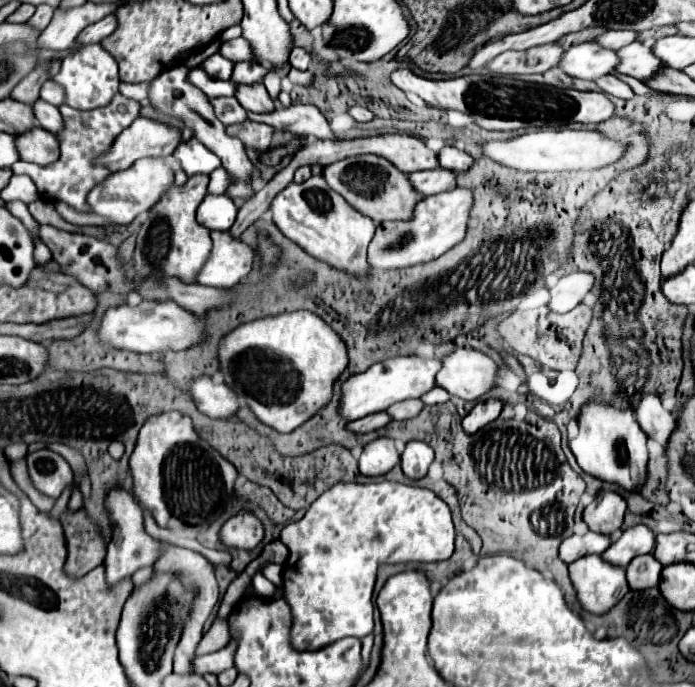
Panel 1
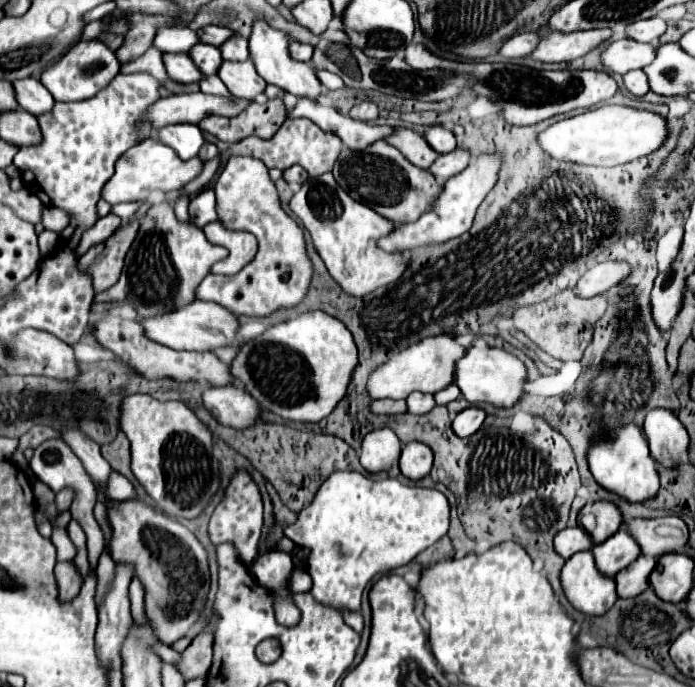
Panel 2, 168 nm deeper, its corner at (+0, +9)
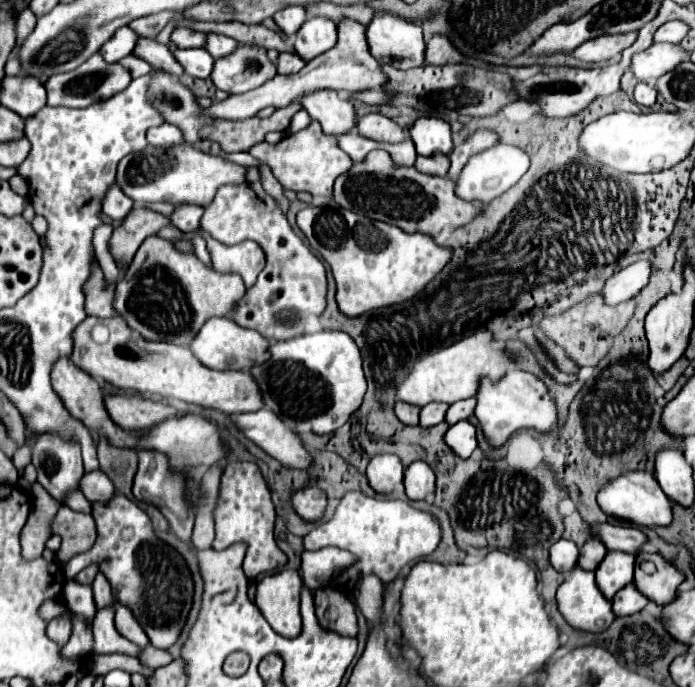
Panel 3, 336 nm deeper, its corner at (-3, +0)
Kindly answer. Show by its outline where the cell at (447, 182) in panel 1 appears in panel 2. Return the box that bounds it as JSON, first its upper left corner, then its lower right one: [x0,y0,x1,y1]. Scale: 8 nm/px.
[429,147,471,185]

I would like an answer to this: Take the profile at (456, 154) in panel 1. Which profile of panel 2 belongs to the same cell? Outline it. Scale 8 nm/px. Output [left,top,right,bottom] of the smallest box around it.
[423,125,455,153]

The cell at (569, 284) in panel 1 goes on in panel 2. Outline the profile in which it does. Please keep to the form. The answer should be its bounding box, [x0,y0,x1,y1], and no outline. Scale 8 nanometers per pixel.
[575,261,629,297]

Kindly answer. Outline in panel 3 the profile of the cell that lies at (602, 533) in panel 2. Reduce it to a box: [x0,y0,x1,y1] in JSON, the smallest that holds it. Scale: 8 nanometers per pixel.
[578,536,606,570]

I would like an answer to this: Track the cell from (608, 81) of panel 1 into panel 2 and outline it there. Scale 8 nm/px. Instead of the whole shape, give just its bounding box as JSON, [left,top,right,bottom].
[623,71,649,97]

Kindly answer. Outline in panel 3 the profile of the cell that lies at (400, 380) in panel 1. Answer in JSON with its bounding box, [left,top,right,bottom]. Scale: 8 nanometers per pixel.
[396,332,512,406]

